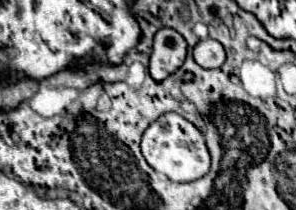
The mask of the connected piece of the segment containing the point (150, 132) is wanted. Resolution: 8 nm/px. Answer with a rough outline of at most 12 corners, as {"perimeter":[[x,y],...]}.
{"perimeter":[[175,112],[143,132],[147,164],[173,182],[209,172],[203,134]]}

